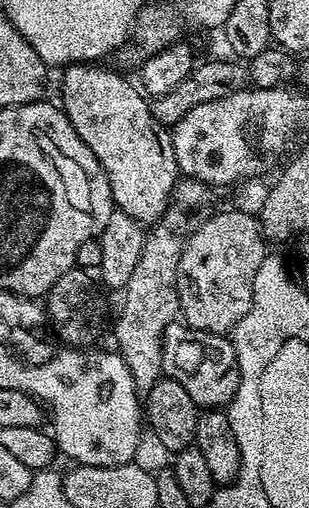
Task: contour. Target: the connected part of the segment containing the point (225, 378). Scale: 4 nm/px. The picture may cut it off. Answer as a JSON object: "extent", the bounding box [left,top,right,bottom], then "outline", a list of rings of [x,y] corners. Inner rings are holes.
{"extent":[162,323,240,407],"outline":[[[173,323],[164,331],[162,347],[163,376],[182,383],[197,407],[224,407],[238,391],[240,368],[231,340],[218,333],[190,329],[183,323]]]}

